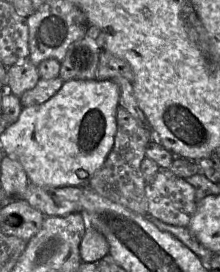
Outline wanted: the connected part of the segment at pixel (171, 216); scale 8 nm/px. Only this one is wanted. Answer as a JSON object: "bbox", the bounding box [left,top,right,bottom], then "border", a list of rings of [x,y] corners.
{"bbox":[145,169,197,227],"border":[[[160,169],[154,180],[146,184],[145,196],[147,200],[147,216],[173,226],[188,227],[196,211],[197,202],[194,187],[169,169]]]}

